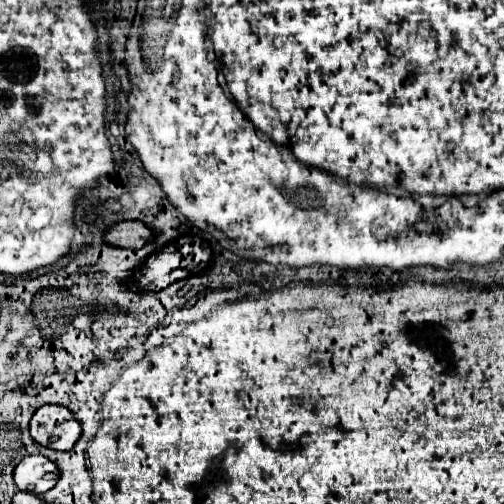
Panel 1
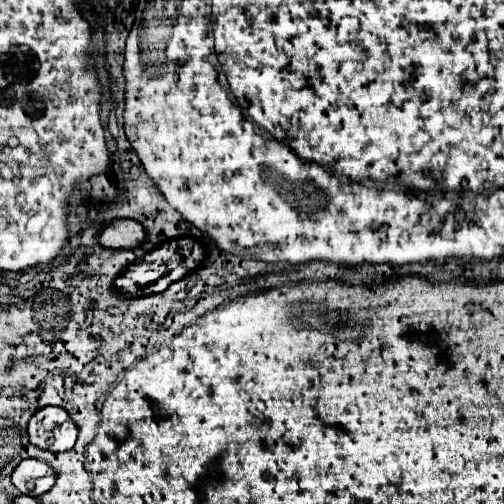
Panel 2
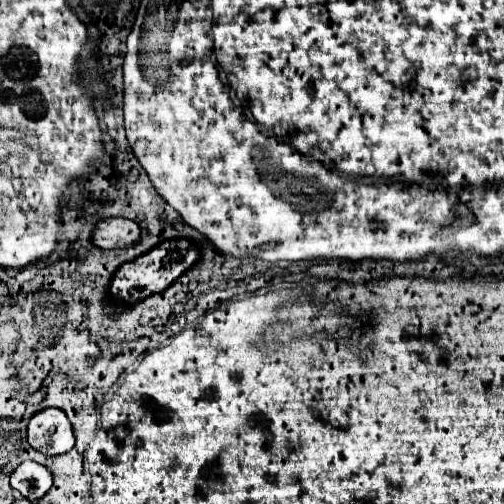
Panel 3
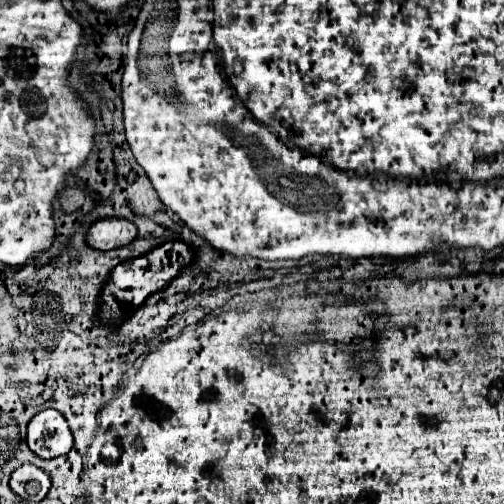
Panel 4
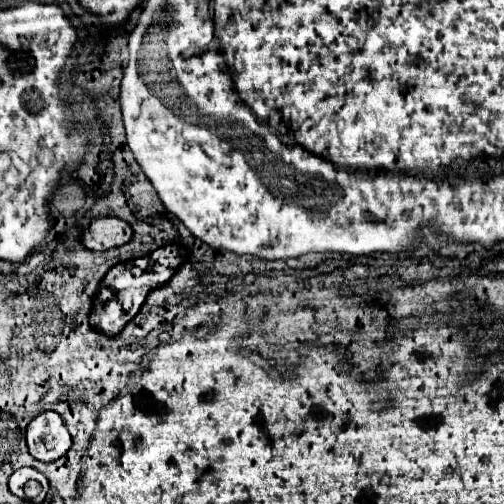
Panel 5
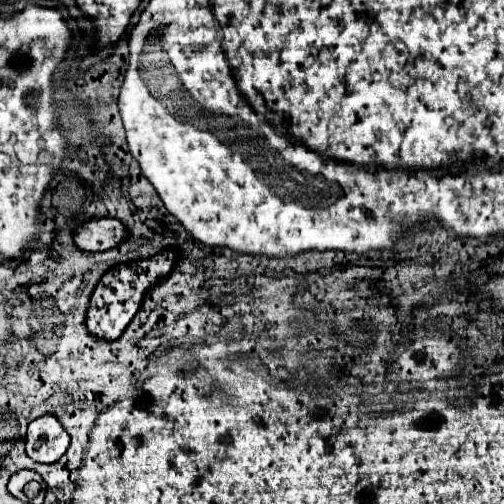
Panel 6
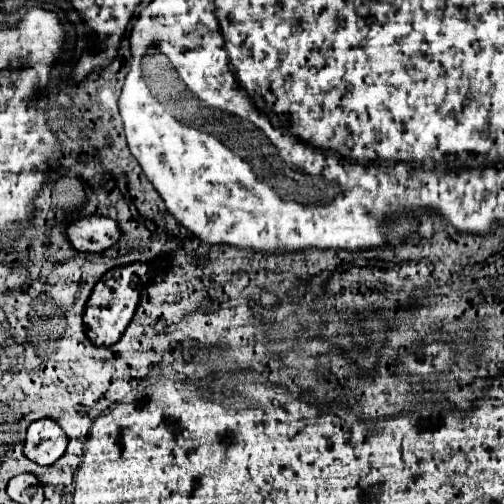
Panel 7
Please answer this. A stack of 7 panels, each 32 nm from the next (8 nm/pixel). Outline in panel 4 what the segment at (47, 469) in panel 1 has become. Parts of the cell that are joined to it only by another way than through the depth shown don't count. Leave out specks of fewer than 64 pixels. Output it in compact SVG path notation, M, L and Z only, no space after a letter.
M24 464L24 466L20 466L18 470L12 472L12 476L10 476L10 488L12 488L12 492L18 494L20 498L28 498L28 496L26 496L26 482L30 482L30 480L42 480L40 492L38 492L34 498L30 498L30 500L34 500L34 502L40 502L40 500L48 494L50 480L48 480L48 474L44 474L44 470L36 468L36 466L32 466L32 464Z

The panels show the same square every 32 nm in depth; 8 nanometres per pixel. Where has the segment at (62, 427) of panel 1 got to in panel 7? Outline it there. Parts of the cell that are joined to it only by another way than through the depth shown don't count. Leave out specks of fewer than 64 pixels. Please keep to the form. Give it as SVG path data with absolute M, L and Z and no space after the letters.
M38 420L28 426L24 456L40 466L52 466L66 450L68 438L54 420Z

